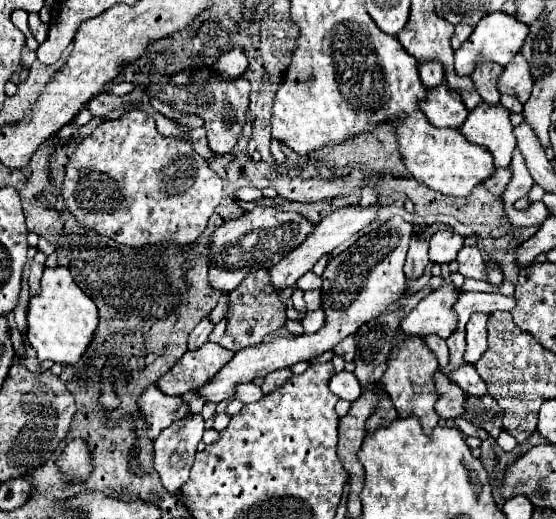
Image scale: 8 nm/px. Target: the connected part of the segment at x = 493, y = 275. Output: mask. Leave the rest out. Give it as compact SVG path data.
M486 263L486 283L500 287L504 283L504 275L498 263Z

